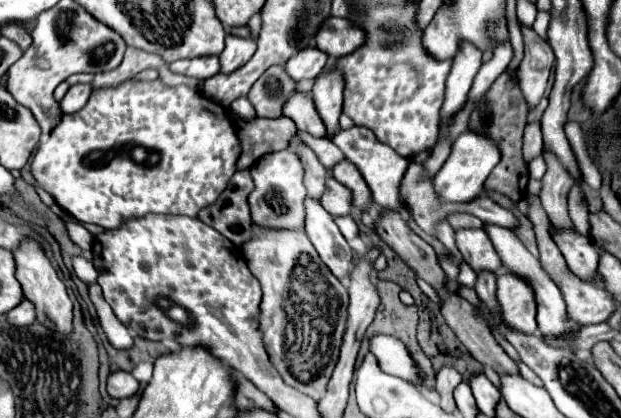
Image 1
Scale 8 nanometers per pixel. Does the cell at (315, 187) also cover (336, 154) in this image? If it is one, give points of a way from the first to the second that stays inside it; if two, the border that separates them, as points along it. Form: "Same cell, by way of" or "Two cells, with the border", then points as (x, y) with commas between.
Two cells, with the border (297, 135), (300, 141), (315, 153), (319, 162), (329, 172)

